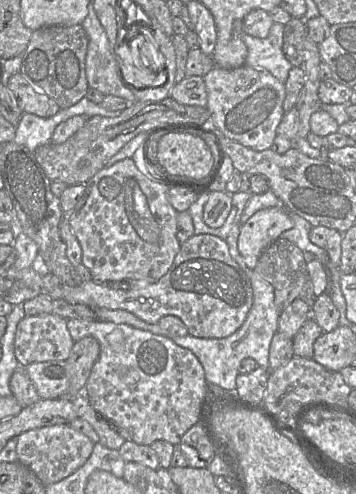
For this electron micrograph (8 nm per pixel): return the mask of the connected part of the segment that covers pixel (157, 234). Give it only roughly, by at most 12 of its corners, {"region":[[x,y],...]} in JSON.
{"region":[[132,158],[67,214],[95,282],[155,283],[181,243]]}

